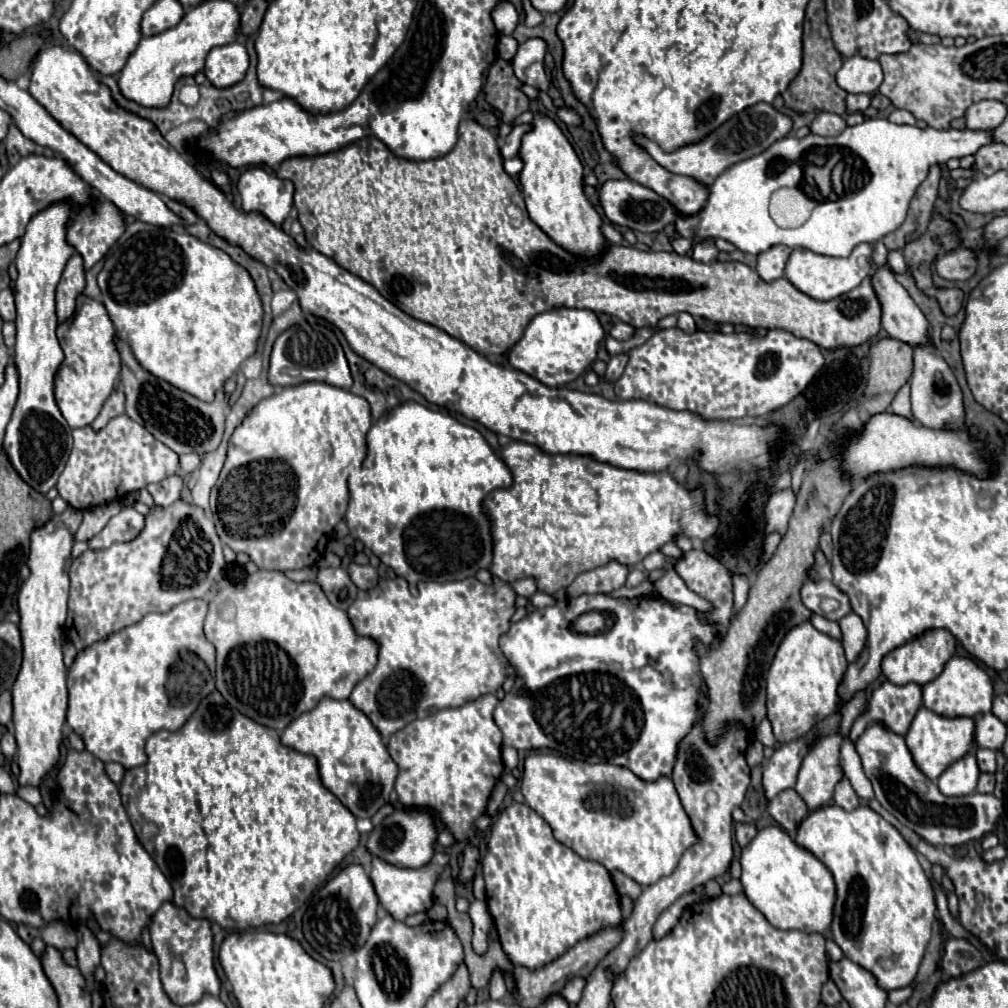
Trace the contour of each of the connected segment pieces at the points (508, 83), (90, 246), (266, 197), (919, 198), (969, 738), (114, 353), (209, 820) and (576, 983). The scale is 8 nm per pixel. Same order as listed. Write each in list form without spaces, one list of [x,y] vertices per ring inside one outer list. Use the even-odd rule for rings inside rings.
[[[496,59],[488,69],[484,95],[486,101],[502,113],[506,123],[512,123],[530,107],[530,99],[522,91],[522,81],[514,75],[512,63],[504,59]]]
[[[100,199],[94,209],[84,207],[68,227],[68,245],[82,257],[84,269],[92,269],[124,233],[122,213]]]
[[[250,167],[238,179],[238,193],[244,213],[262,213],[274,225],[282,225],[292,209],[294,185],[260,167]]]
[[[932,165],[928,171],[928,177],[922,181],[922,185],[918,187],[918,191],[910,203],[906,221],[896,231],[888,233],[882,239],[888,249],[902,249],[906,241],[916,239],[926,231],[934,201],[938,197],[938,183],[940,183],[940,165]]]
[[[920,707],[920,711],[916,713],[916,717],[910,725],[910,731],[906,735],[906,745],[908,745],[916,765],[920,767],[920,771],[928,779],[936,781],[948,765],[952,765],[954,761],[962,759],[964,755],[968,755],[970,751],[976,749],[974,729],[976,729],[976,725],[974,725],[974,719],[970,719],[970,717],[948,719],[948,717],[928,711],[926,707]]]
[[[80,295],[72,321],[58,325],[56,335],[64,351],[64,361],[54,381],[56,403],[70,427],[86,427],[98,417],[104,401],[120,385],[122,363],[116,347],[116,329],[100,301]]]
[[[212,691],[206,699],[202,699],[198,709],[192,713],[192,717],[184,723],[184,727],[180,731],[174,731],[174,733],[172,731],[156,731],[154,735],[150,735],[146,741],[146,755],[148,755],[146,767],[136,767],[136,769],[126,771],[124,783],[120,785],[122,803],[124,803],[132,827],[136,831],[138,841],[148,851],[148,855],[156,861],[156,865],[166,875],[166,879],[170,881],[170,885],[174,889],[174,903],[178,907],[184,907],[196,919],[200,919],[200,917],[212,919],[212,923],[218,923],[220,927],[226,927],[226,929],[236,929],[236,927],[250,929],[250,927],[260,927],[260,925],[268,925],[268,923],[280,923],[280,921],[288,919],[296,909],[300,909],[310,899],[314,889],[328,879],[328,875],[334,871],[334,867],[350,851],[354,851],[358,847],[360,833],[356,829],[356,817],[350,813],[348,807],[344,807],[340,803],[340,799],[334,793],[330,793],[322,785],[316,757],[298,753],[294,749],[282,745],[276,729],[264,727],[264,725],[248,719],[246,715],[236,711],[232,705],[228,705],[228,701],[218,691]]]
[[[576,977],[576,979],[570,979],[556,995],[564,997],[570,1005],[576,1005],[576,1003],[580,1001],[582,989],[584,989],[584,979],[582,979],[582,977]]]

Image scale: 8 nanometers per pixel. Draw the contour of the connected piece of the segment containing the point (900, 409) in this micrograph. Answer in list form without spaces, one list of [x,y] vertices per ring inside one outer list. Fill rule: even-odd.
[[[904,385],[904,387],[896,393],[896,397],[894,397],[892,405],[890,405],[890,411],[892,411],[894,415],[900,415],[900,417],[906,417],[906,419],[914,421],[914,415],[912,415],[912,411],[910,411],[910,387],[908,387],[908,385]]]

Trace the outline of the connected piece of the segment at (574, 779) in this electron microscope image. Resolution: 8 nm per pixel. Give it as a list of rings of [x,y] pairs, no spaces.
[[[540,751],[526,757],[520,789],[526,803],[552,827],[554,837],[562,845],[570,847],[582,859],[604,865],[608,871],[622,871],[642,887],[648,887],[660,877],[670,875],[676,869],[682,853],[700,841],[676,795],[672,779],[664,775],[656,781],[644,781],[620,765],[586,763],[555,752]]]

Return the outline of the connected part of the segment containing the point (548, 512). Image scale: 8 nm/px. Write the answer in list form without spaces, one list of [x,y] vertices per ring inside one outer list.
[[[512,441],[500,455],[512,471],[514,483],[510,489],[492,491],[486,497],[484,507],[492,517],[494,537],[494,563],[490,571],[506,583],[532,577],[542,591],[556,593],[566,589],[576,575],[590,571],[592,567],[602,567],[610,561],[634,567],[642,563],[646,555],[660,551],[662,545],[676,541],[678,537],[706,541],[720,525],[718,515],[706,511],[704,487],[698,485],[688,489],[684,483],[676,481],[668,469],[654,473],[622,469],[602,463],[590,455],[550,455],[524,441]]]

